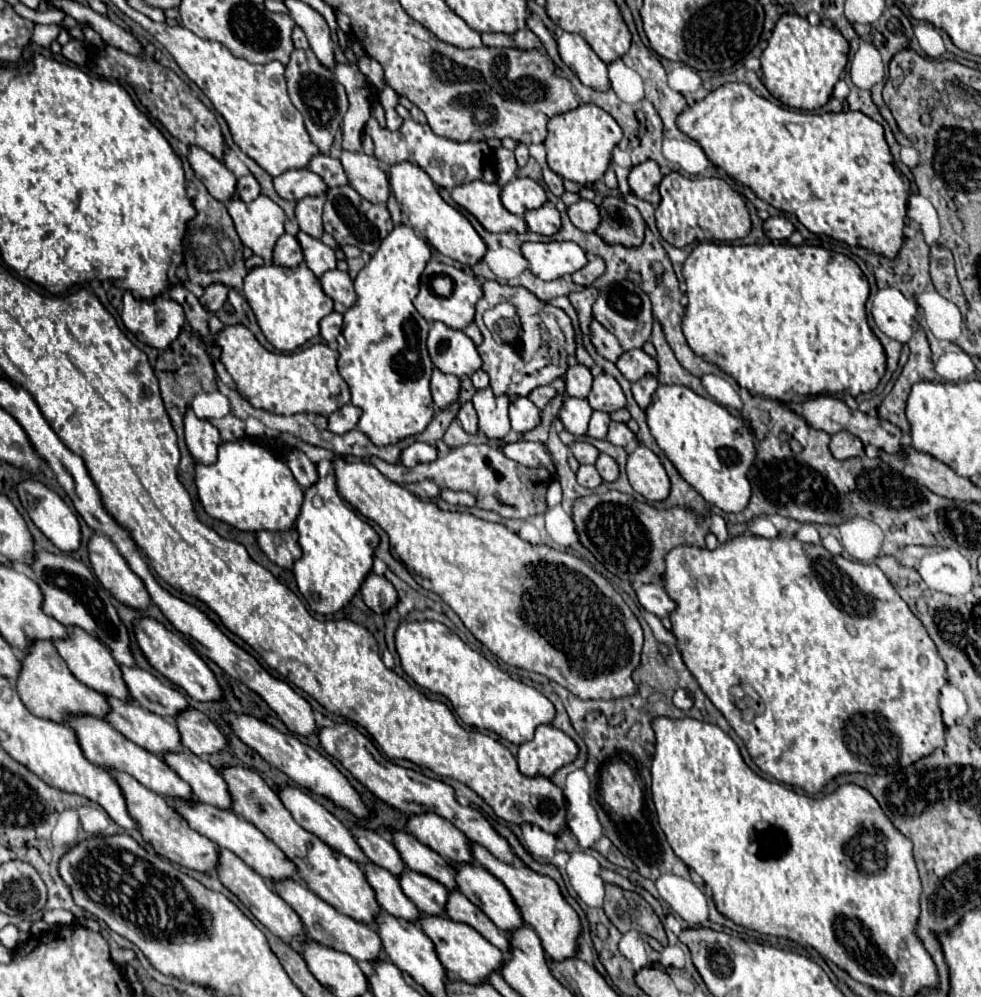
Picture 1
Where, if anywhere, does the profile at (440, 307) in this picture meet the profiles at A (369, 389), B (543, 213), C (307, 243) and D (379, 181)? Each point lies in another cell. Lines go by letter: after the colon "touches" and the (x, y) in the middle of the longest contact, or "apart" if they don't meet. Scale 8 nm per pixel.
A: touches (417, 294)
B: apart
C: apart
D: apart

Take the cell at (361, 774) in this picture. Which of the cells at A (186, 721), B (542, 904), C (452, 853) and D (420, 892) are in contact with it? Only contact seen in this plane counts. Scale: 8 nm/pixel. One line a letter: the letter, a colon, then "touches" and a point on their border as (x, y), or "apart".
A: apart
B: touches (491, 852)
C: touches (446, 819)
D: apart

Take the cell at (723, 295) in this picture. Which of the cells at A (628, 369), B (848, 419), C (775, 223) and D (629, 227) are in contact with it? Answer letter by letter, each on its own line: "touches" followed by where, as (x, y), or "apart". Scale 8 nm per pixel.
A: apart
B: touches (822, 395)
C: touches (777, 241)
D: apart

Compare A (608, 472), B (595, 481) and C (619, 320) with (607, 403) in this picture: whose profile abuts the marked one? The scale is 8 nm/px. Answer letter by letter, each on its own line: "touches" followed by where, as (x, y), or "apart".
A: apart
B: apart
C: apart

